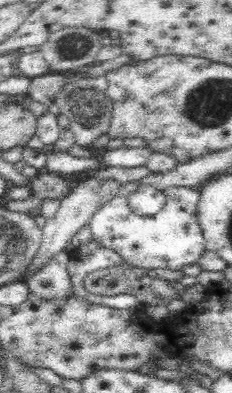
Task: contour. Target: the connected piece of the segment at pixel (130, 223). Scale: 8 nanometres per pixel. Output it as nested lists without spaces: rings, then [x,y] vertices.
[[[135,182],[123,184],[117,197],[103,204],[89,220],[93,240],[116,253],[129,265],[147,270],[169,269],[182,271],[183,267],[198,263],[206,251],[206,242],[198,222],[200,192],[189,187],[165,189],[165,205],[155,215],[135,215],[127,203],[127,196],[135,191]]]

